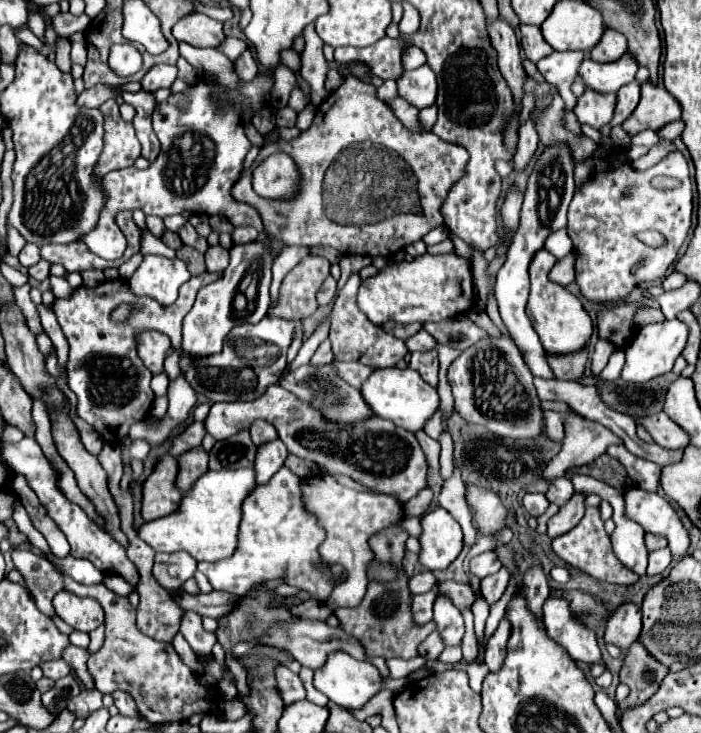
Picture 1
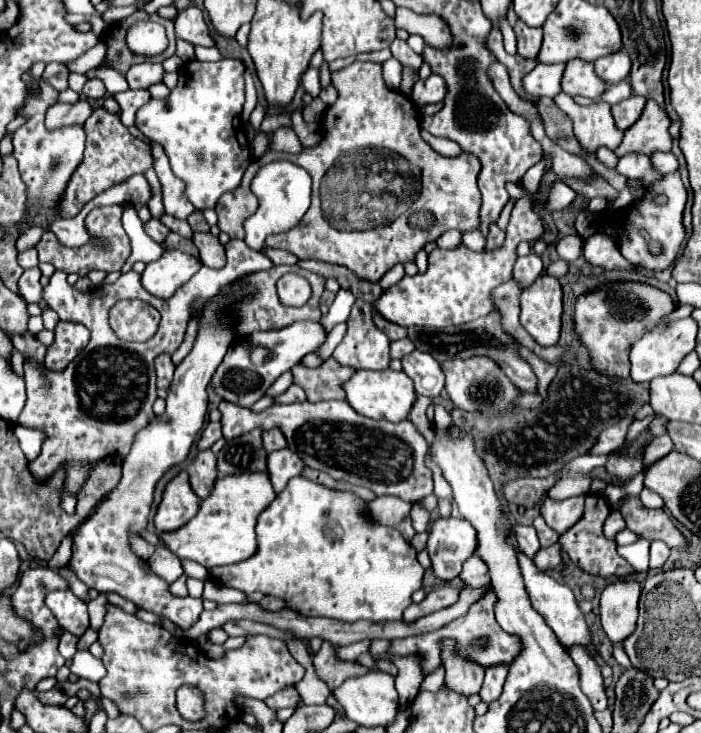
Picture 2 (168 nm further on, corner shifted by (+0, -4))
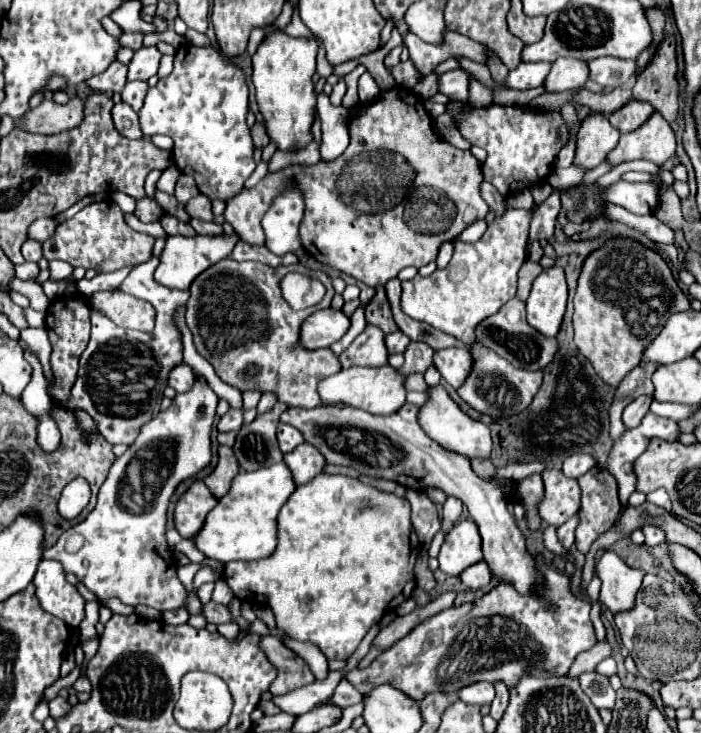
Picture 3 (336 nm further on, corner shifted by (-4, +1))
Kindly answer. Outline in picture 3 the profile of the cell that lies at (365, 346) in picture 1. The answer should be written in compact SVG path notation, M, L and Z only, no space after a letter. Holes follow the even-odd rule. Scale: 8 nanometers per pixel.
M365 326L365 330L351 342L351 346L339 354L341 368L351 366L383 366L387 364L387 348L383 344L385 334L375 330L373 326Z

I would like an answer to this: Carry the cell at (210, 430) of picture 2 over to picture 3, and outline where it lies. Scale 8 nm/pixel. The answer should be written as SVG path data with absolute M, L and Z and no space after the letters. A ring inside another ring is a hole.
M229 410L217 424L219 432L229 432L229 430L239 430L243 424L243 410Z

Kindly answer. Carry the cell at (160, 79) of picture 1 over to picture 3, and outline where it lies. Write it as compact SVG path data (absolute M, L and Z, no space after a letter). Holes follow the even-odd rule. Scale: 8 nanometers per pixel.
M141 46L129 62L129 80L149 80L157 74L161 52L155 46Z

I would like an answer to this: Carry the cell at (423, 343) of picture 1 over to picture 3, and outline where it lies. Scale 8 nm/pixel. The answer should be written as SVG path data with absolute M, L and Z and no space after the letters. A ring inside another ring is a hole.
M393 332L393 334L387 334L385 336L385 346L389 350L389 354L397 354L397 352L405 352L407 344L411 340L403 334L403 332Z

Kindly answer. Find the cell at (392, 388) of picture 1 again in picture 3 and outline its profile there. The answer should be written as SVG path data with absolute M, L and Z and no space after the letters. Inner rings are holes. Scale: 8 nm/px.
M353 366L349 370L339 370L331 378L323 378L319 384L319 396L323 404L345 404L351 408L365 410L369 414L393 414L405 404L405 388L403 388L403 374L399 374L391 366L379 368L359 368Z

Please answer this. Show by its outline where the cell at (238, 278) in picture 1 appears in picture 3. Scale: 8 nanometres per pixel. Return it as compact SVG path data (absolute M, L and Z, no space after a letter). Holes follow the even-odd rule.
M205 378L195 380L195 386L187 394L177 394L171 408L163 414L157 414L153 420L149 420L143 428L137 440L127 448L123 456L119 456L109 474L103 482L97 498L97 506L89 516L75 524L71 530L67 530L51 548L45 550L43 558L57 560L63 564L65 572L71 572L83 582L97 598L99 602L109 598L119 598L123 604L143 604L151 606L159 612L165 610L177 610L179 606L187 604L191 614L199 612L201 602L195 594L187 594L183 584L177 578L177 564L173 560L173 554L167 546L165 532L167 532L167 508L169 500L175 492L175 488L191 478L197 476L203 468L211 464L211 428L215 422L215 408L217 408L217 394L207 386ZM77 536L81 538L81 548L77 552L67 552L67 542Z

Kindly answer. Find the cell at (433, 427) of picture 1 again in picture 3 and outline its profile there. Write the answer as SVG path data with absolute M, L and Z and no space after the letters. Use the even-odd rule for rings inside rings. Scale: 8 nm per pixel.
M449 496L447 502L443 504L443 522L441 522L441 524L443 524L443 526L441 526L443 534L447 534L447 532L457 524L461 512L463 512L463 502L459 502L457 498Z

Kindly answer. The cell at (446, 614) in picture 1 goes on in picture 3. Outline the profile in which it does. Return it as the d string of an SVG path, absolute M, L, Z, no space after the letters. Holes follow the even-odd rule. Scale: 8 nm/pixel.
M477 682L475 686L467 686L467 690L459 690L459 698L471 706L485 706L493 702L495 686L487 686L487 682Z

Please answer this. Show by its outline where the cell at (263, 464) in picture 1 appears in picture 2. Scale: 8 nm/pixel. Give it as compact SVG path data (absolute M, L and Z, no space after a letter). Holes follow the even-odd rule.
M287 447L267 455L267 473L269 473L271 485L273 485L273 489L277 493L283 491L287 481L291 477L299 475L303 467L305 467L305 463L291 449L287 449Z

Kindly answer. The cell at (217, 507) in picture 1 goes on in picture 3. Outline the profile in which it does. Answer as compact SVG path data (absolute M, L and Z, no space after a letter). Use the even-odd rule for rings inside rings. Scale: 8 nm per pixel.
M285 462L255 472L239 472L231 490L209 512L205 526L193 538L197 548L203 550L207 558L219 562L261 560L271 556L277 546L277 514L295 488L297 484Z

